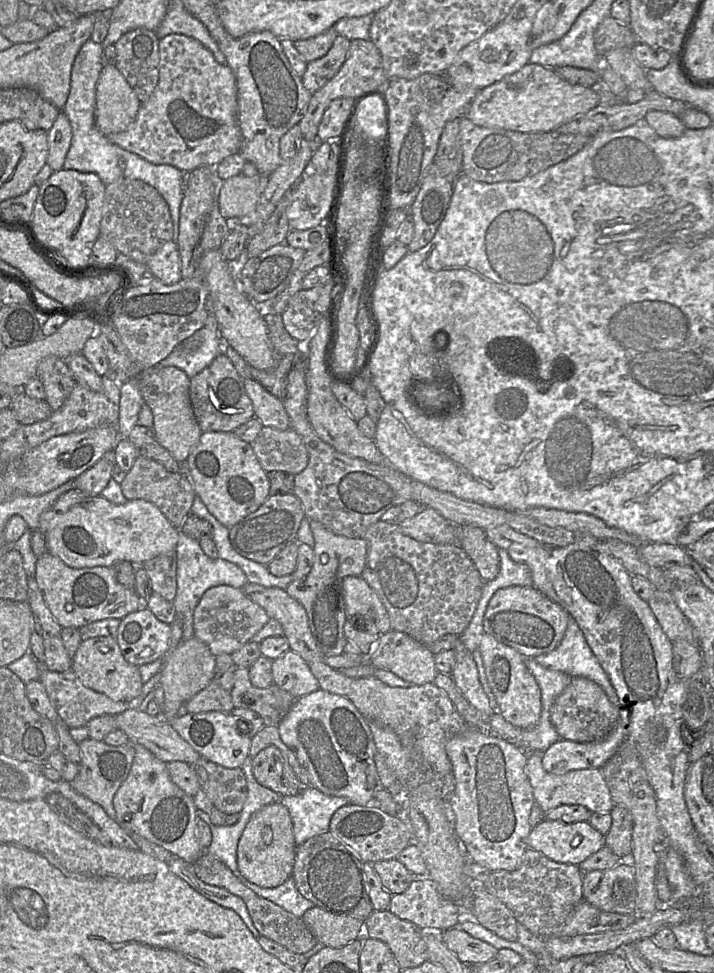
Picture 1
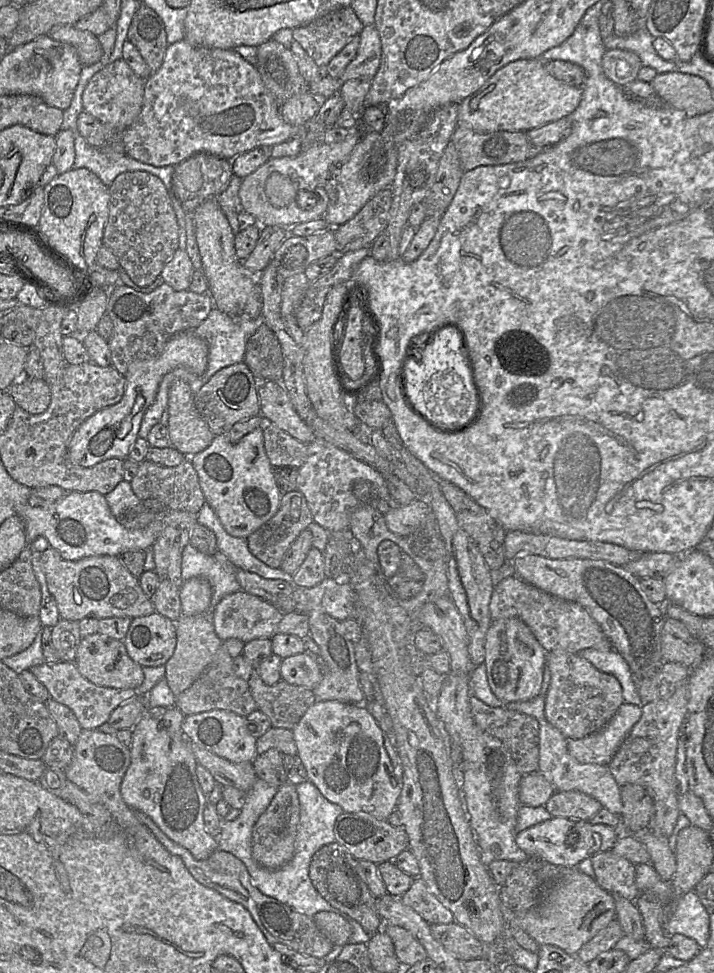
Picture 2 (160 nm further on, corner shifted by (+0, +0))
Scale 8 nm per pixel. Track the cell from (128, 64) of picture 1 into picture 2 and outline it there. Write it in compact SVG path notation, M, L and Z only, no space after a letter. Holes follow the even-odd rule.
M141 4L133 16L127 40L138 49L151 74L161 67L169 44L164 23L153 9Z

